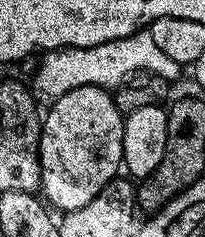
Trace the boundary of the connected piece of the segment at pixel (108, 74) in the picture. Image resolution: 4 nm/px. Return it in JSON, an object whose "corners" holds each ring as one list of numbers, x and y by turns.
{"corners":[[147,29,138,30,121,39,108,40,107,43,96,44,95,47,65,48,50,50,42,56,42,63,35,73,34,90,47,99,54,101,69,91,81,86,99,86,115,89,129,74,148,72,159,74,166,81,173,83,183,73,183,67,166,54,155,44,155,39]]}

